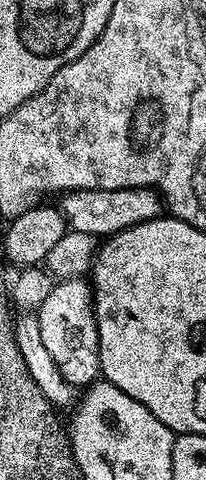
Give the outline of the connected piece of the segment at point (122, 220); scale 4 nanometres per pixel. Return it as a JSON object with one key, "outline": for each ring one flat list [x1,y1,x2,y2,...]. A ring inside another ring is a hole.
{"outline":[[122,187,121,189,81,189,62,192,57,206,67,221,68,228,77,233,96,237,110,237,133,225,141,225,164,214,165,204,156,188]]}

